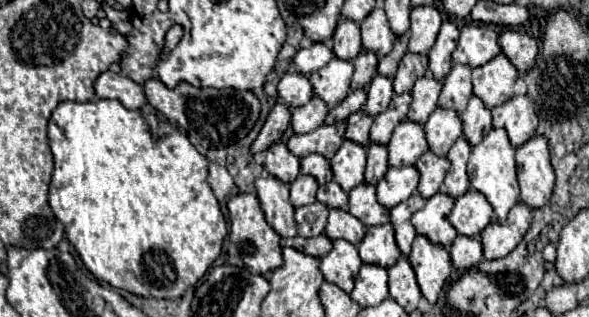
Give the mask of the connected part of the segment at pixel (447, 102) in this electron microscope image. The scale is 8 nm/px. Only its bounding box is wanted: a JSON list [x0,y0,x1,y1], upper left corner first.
[440,65,472,113]

